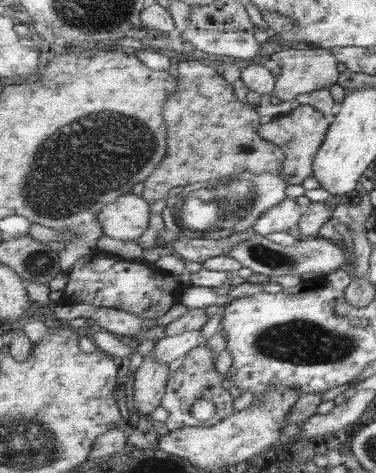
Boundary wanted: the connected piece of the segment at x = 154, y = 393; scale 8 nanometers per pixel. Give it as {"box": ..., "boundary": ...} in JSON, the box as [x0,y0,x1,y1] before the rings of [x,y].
{"box":[132,351,169,419],"boundary":[[[152,351],[145,356],[144,364],[141,365],[136,374],[134,375],[133,391],[134,395],[132,400],[136,407],[137,417],[145,417],[149,419],[149,416],[157,406],[162,406],[162,398],[166,393],[168,387],[169,378],[169,366],[168,364],[160,364],[156,361],[156,358],[152,356]]]}

